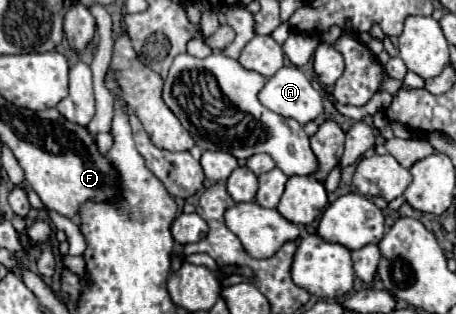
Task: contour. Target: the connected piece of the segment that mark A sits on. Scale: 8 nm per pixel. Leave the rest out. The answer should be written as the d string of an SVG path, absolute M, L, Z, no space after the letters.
M295 65L281 67L273 77L269 77L265 87L259 91L259 101L267 109L291 117L301 125L319 119L323 113L321 93Z

